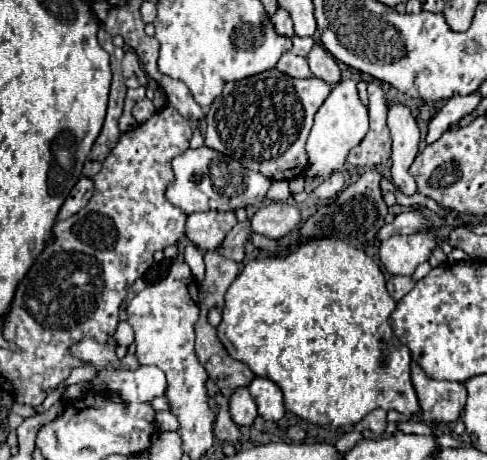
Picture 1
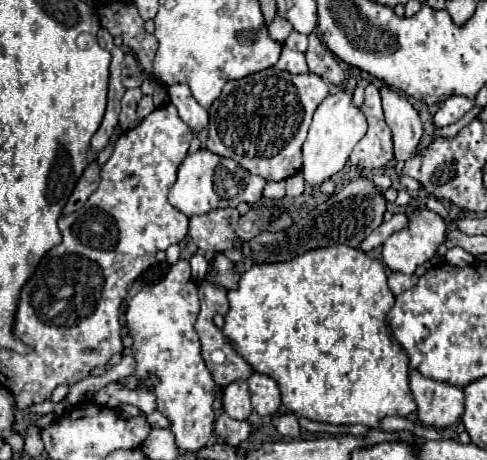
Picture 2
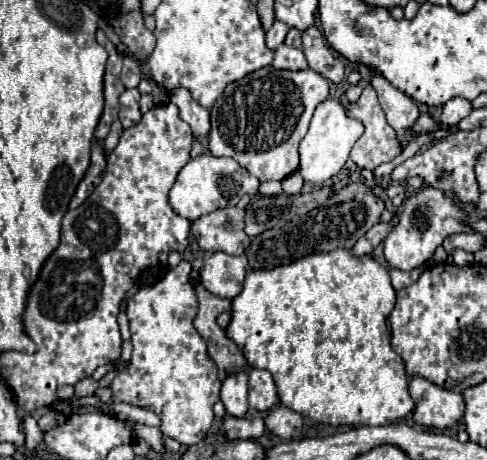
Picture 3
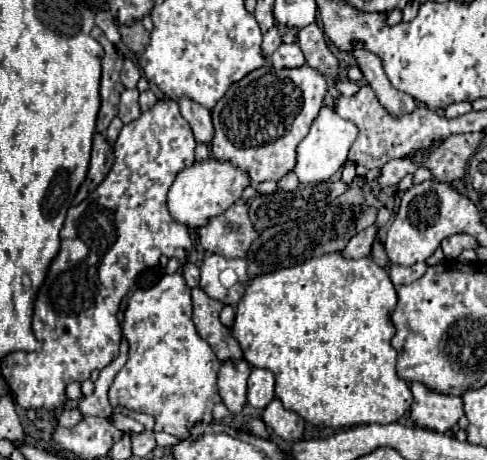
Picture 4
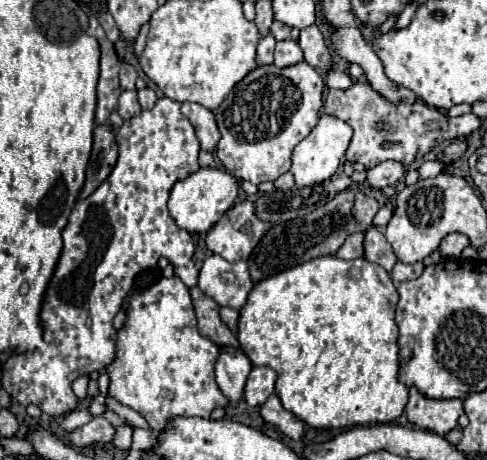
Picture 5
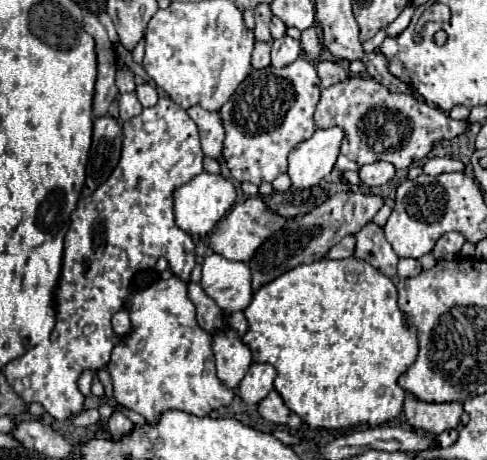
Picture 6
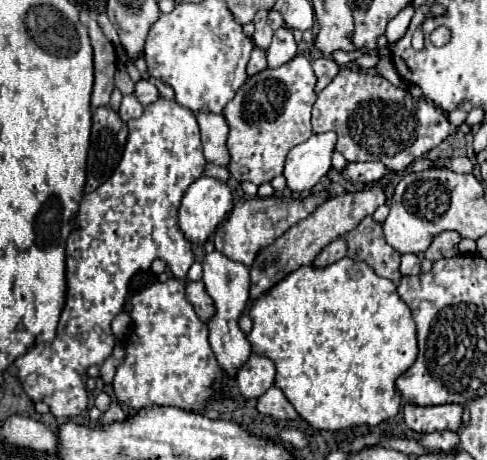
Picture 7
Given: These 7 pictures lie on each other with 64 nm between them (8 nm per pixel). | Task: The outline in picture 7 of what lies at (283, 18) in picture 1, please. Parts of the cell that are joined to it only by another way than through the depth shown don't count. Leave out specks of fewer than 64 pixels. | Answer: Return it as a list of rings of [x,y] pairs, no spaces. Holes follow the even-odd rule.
[[[256,46],[256,48],[252,50],[252,56],[250,56],[250,62],[248,62],[246,74],[248,74],[248,76],[254,76],[256,72],[262,72],[264,68],[266,68],[266,52]]]

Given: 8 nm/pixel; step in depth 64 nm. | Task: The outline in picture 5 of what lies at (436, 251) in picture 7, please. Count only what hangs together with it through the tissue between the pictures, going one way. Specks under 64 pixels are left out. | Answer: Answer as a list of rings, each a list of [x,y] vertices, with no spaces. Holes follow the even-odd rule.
[[[448,234],[440,246],[438,246],[438,252],[444,260],[452,260],[452,258],[460,258],[460,252],[468,246],[468,238],[464,234]]]

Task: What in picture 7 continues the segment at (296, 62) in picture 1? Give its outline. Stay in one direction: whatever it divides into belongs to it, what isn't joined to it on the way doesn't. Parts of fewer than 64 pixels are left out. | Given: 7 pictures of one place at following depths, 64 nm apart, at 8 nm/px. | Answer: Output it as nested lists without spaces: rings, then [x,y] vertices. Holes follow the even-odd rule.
[[[282,26],[274,32],[272,44],[266,50],[268,68],[278,68],[278,66],[290,62],[294,56],[296,56],[296,40],[294,40],[292,32]]]

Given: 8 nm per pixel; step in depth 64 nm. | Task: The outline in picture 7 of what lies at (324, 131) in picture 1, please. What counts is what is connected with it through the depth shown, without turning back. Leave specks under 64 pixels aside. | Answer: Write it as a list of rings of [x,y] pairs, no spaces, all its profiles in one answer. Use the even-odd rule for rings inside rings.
[[[316,134],[310,140],[294,146],[284,162],[282,176],[286,178],[286,188],[292,192],[312,190],[312,186],[328,172],[332,166],[332,150],[336,144],[336,134]]]

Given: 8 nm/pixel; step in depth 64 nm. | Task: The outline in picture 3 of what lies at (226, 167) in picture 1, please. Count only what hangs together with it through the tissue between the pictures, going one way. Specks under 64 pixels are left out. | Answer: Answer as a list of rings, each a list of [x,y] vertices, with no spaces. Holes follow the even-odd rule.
[[[202,154],[198,158],[192,158],[180,172],[178,172],[178,178],[170,190],[170,196],[168,196],[168,202],[172,206],[172,210],[190,220],[190,222],[196,222],[200,216],[206,216],[214,210],[220,210],[220,208],[228,208],[228,206],[234,206],[238,204],[238,200],[244,196],[244,194],[256,194],[258,192],[258,178],[248,174],[242,166],[238,166],[238,162],[234,162],[232,158],[216,158],[212,154]]]

